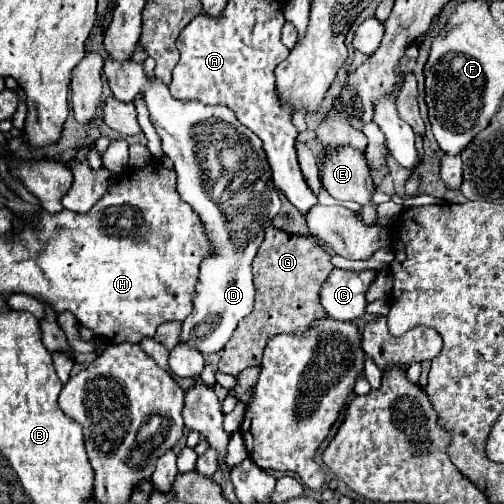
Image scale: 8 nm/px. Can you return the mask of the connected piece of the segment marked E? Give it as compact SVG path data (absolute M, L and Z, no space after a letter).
M338 147L320 155L322 187L338 201L368 203L374 191L370 169L362 151L354 147Z

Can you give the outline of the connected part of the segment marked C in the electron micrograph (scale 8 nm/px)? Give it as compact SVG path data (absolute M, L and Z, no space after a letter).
M334 269L330 273L330 277L324 281L324 285L320 287L320 305L324 307L326 315L332 319L340 319L340 321L354 321L356 317L360 317L366 309L366 291L368 291L372 281L376 279L376 271L364 271L364 273L356 273L356 271L344 271L344 269Z

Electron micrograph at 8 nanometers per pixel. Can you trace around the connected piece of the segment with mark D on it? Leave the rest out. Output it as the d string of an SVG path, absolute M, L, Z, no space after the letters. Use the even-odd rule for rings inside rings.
M108 57L104 73L112 95L118 101L144 99L150 111L150 121L162 139L162 149L166 157L174 161L178 193L204 225L204 233L210 241L210 255L200 263L192 301L194 309L182 323L180 343L194 345L204 355L218 353L234 333L236 325L254 307L252 261L264 241L264 229L280 211L280 197L272 185L272 171L268 169L260 139L244 127L228 107L174 99L160 79L154 75L146 77L144 61L138 63L132 61L132 57L116 61ZM214 157L220 161L242 161L242 171L228 171L222 167L224 173L214 181Z

